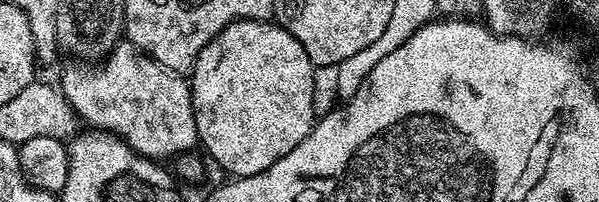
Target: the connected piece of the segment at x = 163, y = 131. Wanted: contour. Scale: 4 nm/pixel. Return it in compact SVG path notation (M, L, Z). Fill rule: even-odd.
M118 43L96 66L73 62L62 74L59 87L78 117L89 123L86 125L117 136L141 156L161 162L164 156L184 156L198 147L190 81L152 60L134 44Z

